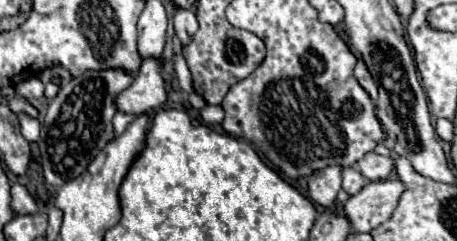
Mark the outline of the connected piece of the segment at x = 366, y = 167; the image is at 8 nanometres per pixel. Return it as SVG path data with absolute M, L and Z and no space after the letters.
M367 153L363 159L357 161L357 167L367 179L377 181L377 179L387 179L395 165L393 165L391 157L383 157L383 155L377 155L377 153Z

